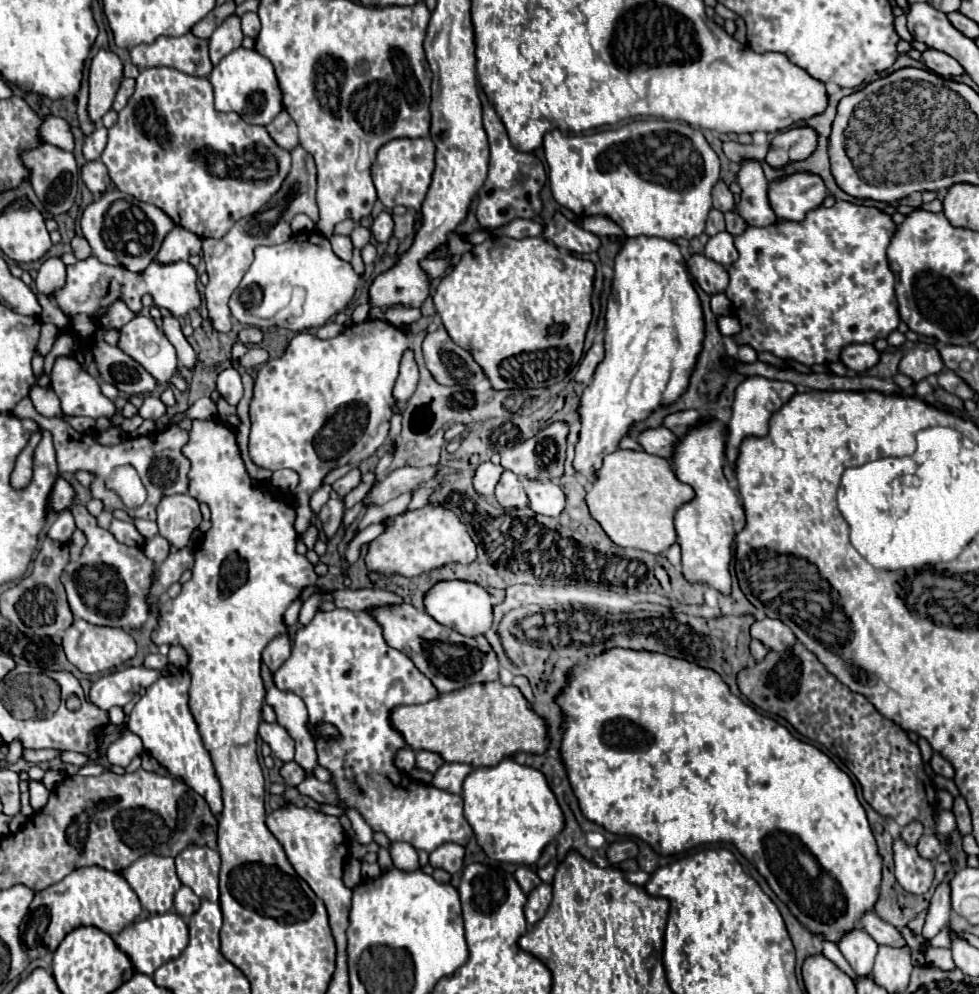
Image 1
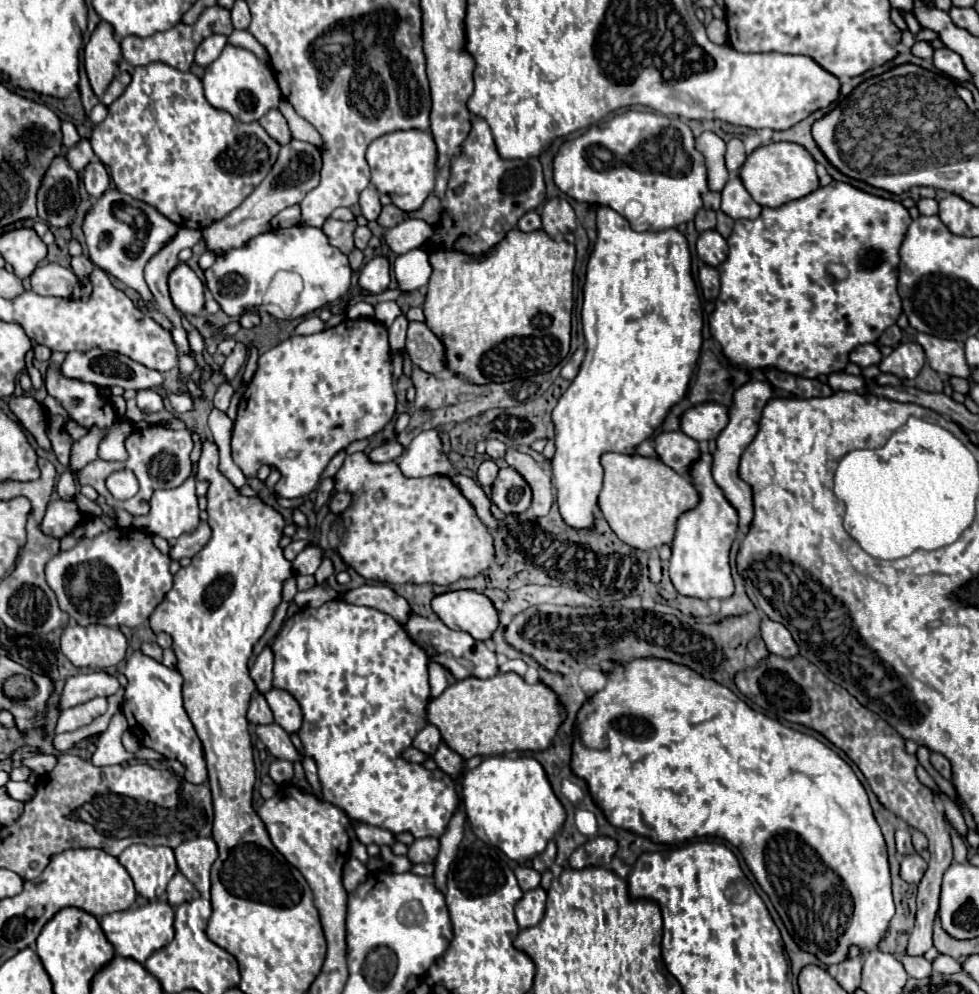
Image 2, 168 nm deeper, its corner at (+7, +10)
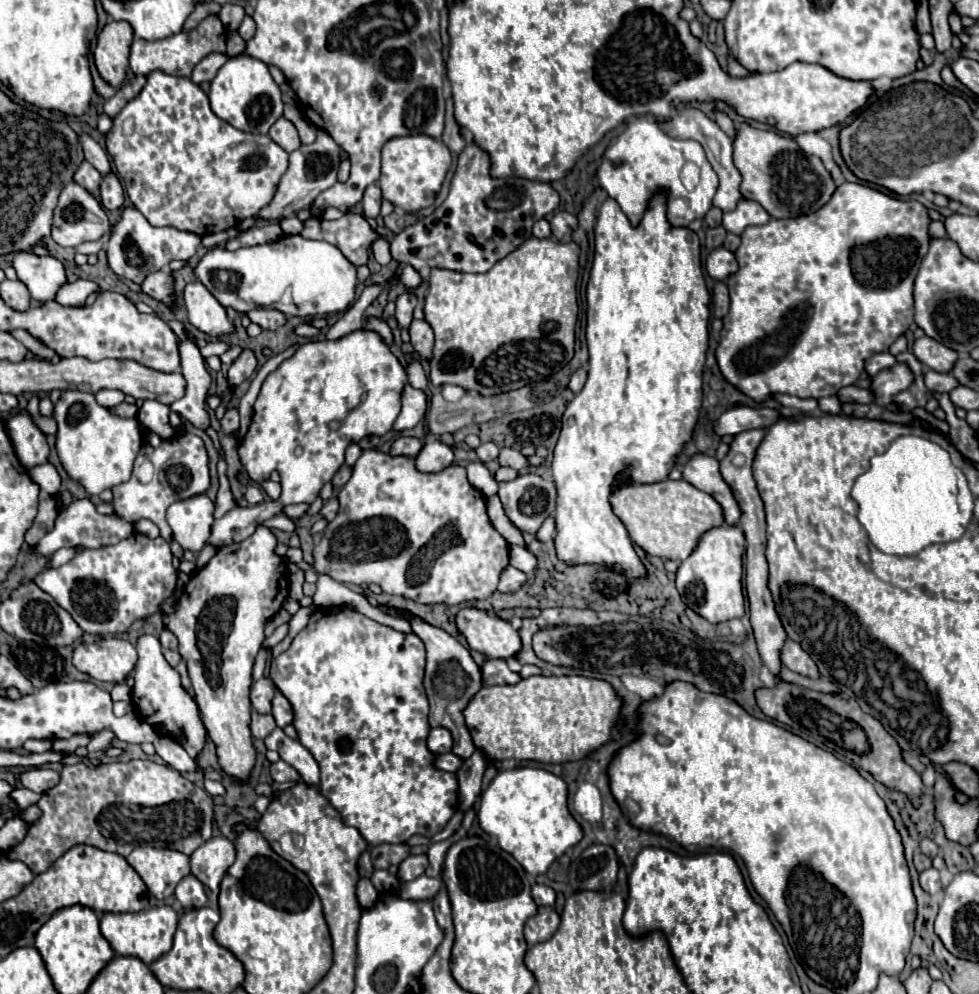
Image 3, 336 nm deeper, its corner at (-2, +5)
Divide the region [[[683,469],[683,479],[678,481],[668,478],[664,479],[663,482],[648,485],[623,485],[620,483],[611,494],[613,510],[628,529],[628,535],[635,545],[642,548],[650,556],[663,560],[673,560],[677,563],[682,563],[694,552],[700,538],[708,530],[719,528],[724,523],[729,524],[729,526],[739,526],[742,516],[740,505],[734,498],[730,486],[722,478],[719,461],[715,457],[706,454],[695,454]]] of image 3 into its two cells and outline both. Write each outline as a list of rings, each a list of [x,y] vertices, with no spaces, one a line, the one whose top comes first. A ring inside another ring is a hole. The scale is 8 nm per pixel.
[[[695,454],[683,467],[683,479],[710,494],[723,508],[725,523],[739,526],[742,510],[719,470],[719,461],[706,454]]]
[[[668,478],[648,485],[620,483],[611,494],[611,504],[635,545],[650,556],[677,563],[682,563],[694,552],[702,535],[725,523],[720,503],[684,479]]]

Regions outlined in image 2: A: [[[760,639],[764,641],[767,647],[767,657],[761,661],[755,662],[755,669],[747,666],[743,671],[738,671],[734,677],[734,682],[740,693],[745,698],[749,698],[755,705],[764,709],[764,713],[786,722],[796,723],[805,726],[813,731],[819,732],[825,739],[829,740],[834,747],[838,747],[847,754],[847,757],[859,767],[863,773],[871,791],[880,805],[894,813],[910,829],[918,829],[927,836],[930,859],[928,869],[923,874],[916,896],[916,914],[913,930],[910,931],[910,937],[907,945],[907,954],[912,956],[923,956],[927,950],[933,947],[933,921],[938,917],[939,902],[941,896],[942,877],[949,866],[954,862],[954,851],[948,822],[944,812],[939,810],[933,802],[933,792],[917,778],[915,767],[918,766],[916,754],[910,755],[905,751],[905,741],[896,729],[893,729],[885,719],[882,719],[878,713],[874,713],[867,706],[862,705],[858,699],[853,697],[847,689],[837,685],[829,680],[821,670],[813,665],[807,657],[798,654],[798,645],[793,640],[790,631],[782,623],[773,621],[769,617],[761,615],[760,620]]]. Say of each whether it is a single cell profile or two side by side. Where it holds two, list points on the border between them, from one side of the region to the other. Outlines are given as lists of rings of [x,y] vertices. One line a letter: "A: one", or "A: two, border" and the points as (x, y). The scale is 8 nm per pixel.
A: two, border (768, 652), (786, 657), (797, 654)

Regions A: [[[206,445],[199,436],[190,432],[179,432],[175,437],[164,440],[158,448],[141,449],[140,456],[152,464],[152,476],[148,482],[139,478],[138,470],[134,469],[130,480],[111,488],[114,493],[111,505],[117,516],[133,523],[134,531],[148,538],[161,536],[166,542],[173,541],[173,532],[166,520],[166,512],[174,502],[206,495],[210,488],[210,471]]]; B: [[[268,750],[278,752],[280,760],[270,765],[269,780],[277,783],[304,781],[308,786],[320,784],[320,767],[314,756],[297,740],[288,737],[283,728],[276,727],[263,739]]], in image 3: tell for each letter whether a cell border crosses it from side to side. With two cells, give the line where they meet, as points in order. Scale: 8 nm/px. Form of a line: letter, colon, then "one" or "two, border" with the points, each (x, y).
A: two, border (133, 523), (140, 518), (149, 519), (157, 527), (160, 535)
B: two, border (281, 758), (299, 775), (301, 780)

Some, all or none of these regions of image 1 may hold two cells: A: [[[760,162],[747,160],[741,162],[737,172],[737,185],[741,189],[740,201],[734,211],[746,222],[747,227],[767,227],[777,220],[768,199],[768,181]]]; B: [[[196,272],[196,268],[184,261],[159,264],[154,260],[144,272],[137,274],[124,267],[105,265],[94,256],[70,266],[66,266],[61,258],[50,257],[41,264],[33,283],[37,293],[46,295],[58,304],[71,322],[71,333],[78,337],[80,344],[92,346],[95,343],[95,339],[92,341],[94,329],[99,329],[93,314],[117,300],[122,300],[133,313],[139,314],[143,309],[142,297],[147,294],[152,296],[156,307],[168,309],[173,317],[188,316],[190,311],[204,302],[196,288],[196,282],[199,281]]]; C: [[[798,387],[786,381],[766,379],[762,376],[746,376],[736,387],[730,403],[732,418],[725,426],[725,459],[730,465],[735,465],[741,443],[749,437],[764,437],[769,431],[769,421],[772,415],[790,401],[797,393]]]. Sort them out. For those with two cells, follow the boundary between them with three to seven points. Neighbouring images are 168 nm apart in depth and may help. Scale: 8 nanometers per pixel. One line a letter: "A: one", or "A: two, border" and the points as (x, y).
A: one
B: two, border (67, 266), (65, 282), (53, 294), (53, 299)
C: one

